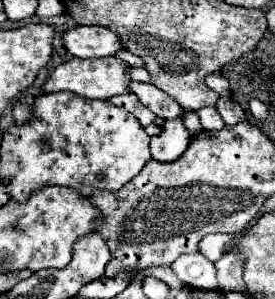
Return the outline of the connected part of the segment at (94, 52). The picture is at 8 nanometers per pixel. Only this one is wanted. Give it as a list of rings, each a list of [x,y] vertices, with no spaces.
[[[73,27],[63,33],[63,45],[73,57],[109,57],[115,55],[121,45],[113,31],[105,27]]]

